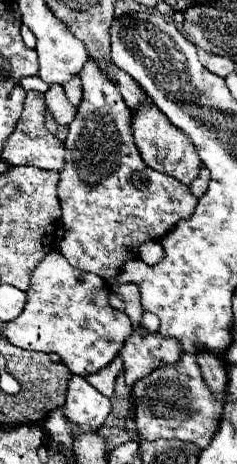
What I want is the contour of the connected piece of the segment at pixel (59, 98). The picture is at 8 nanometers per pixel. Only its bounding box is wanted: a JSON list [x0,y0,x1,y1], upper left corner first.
[45,85,75,125]

